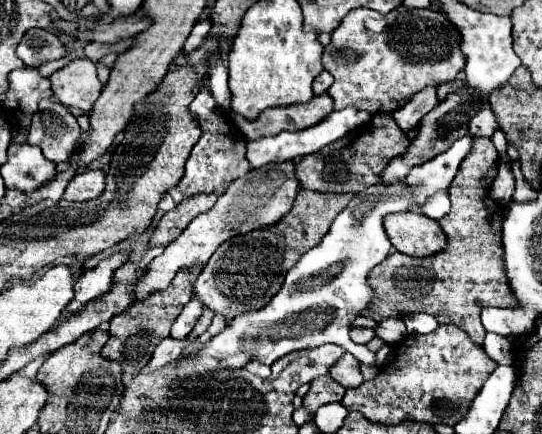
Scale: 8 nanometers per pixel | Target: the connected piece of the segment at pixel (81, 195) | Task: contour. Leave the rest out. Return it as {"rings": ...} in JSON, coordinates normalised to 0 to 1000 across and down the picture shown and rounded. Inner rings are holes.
{"rings":[[[153,392],[149,401],[138,401],[135,415],[124,424],[116,456],[131,465],[153,465],[179,456],[194,433],[194,401],[190,392]]]}

